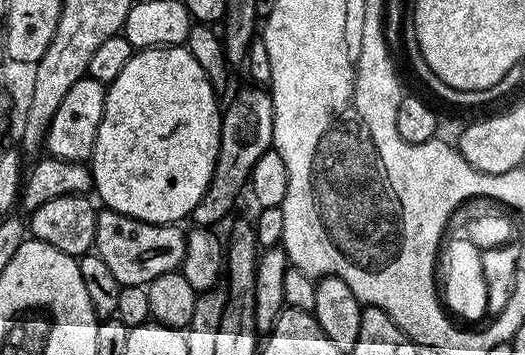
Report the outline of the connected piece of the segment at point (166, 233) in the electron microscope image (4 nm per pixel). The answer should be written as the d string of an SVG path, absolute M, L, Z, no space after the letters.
M105 208L98 211L95 222L95 255L115 274L122 286L140 284L147 286L155 278L176 272L183 262L186 229L177 224L148 224Z

